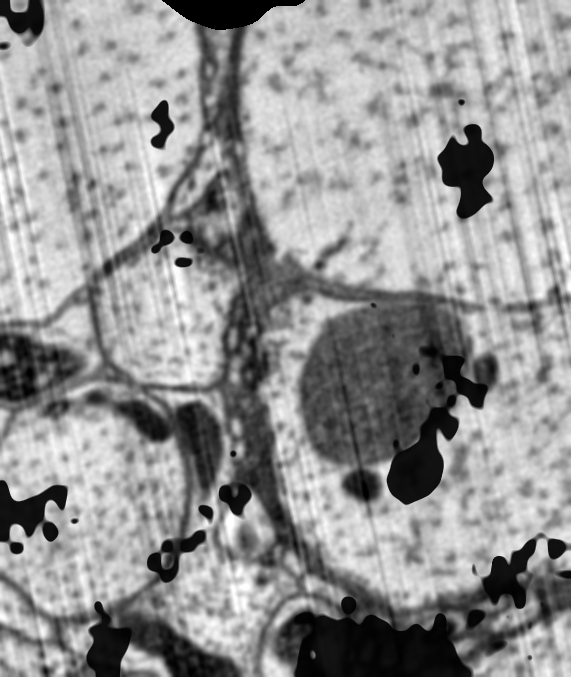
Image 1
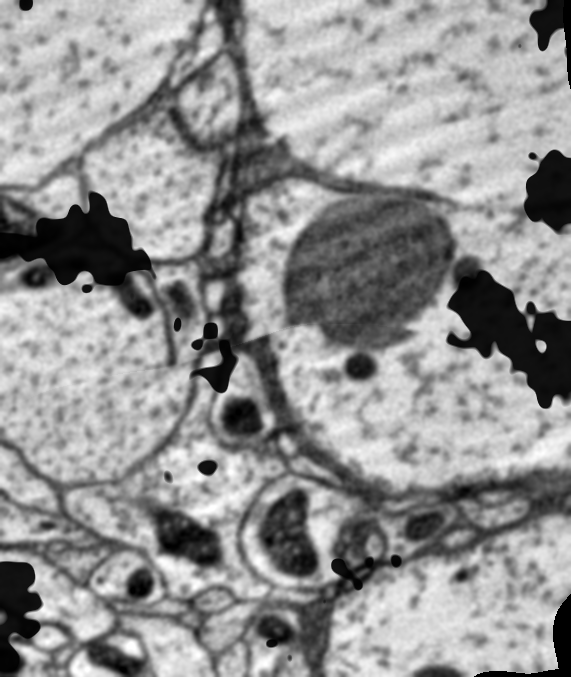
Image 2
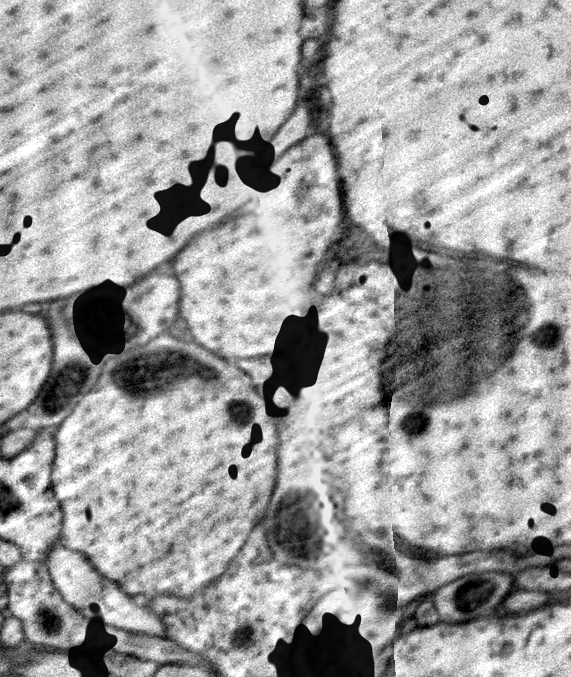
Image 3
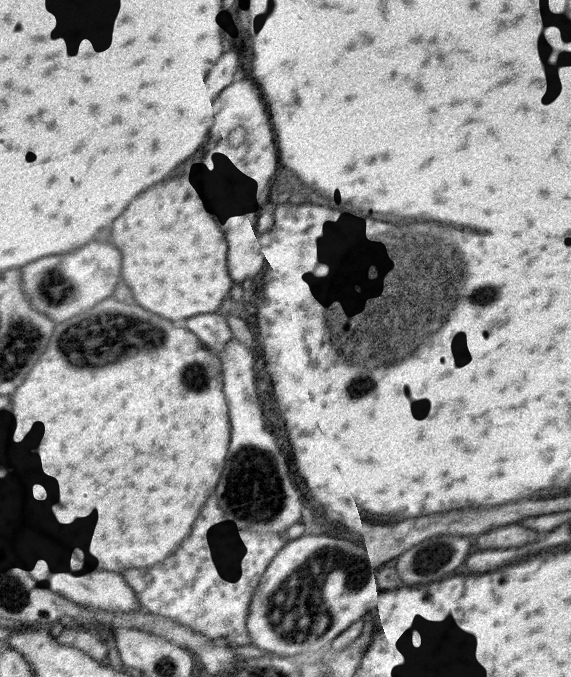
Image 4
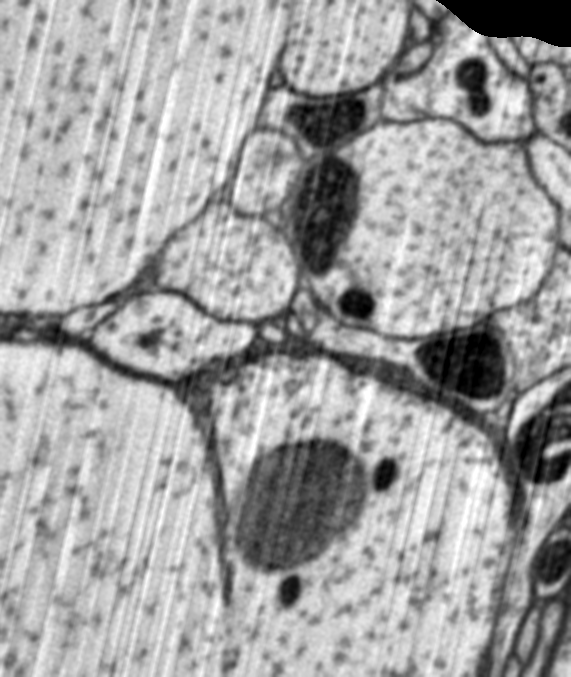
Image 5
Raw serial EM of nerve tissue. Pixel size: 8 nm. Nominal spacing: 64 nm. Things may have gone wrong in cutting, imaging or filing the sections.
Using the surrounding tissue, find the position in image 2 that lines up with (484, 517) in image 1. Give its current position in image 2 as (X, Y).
(484, 412)

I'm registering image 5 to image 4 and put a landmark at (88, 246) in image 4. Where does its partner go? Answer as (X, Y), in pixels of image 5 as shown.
(232, 185)

